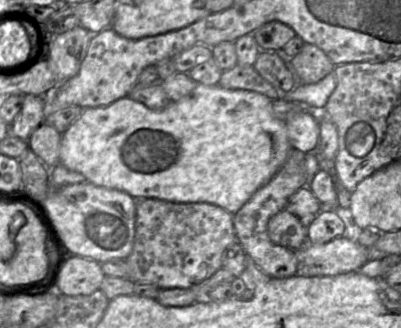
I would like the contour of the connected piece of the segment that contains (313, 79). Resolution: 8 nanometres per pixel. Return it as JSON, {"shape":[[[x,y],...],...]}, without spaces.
{"shape":[[[305,42],[301,51],[290,59],[290,67],[300,84],[314,84],[333,72],[335,65],[322,49]]]}

